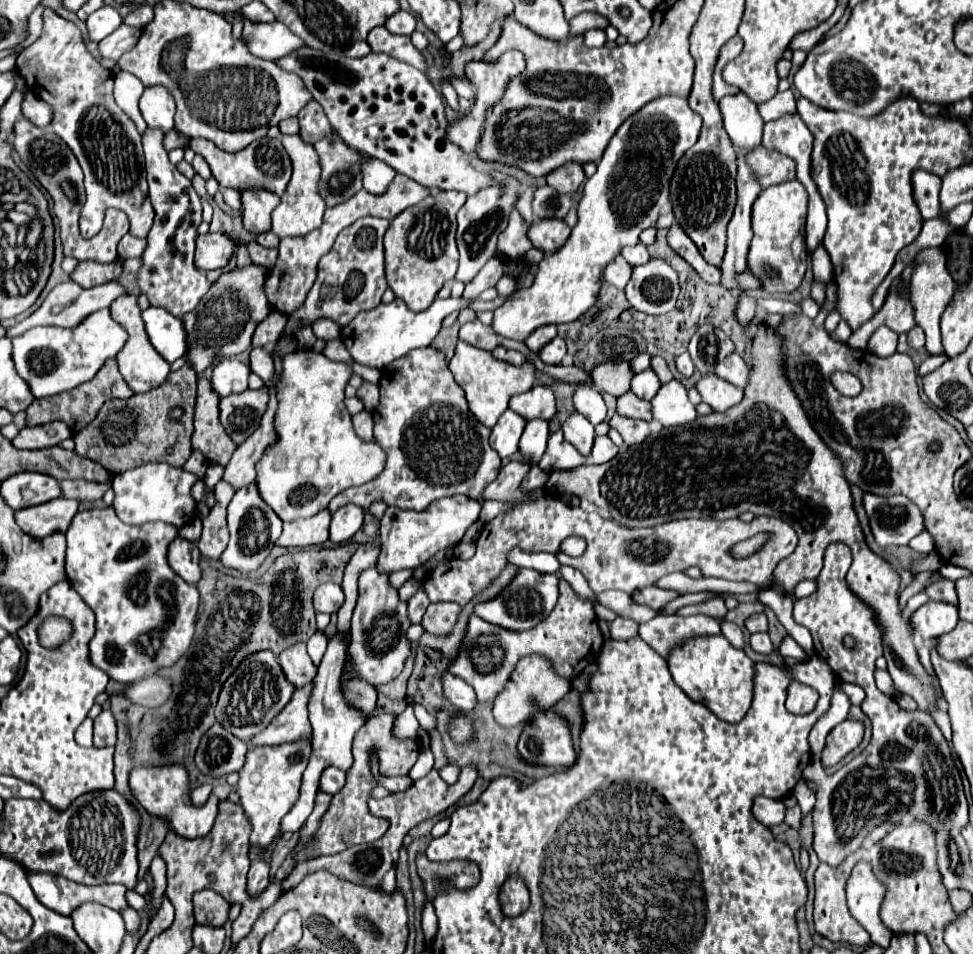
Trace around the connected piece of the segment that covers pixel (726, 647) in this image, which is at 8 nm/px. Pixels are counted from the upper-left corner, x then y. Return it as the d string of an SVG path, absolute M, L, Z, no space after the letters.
M725 636L687 638L669 654L669 672L675 684L695 702L707 706L725 722L739 722L747 714L753 700L753 660L739 648L733 648Z

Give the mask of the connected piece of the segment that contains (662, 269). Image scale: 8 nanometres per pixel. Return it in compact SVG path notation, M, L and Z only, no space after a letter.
M651 258L647 264L633 268L631 280L625 286L625 296L635 310L667 314L673 310L679 296L677 272L665 260Z

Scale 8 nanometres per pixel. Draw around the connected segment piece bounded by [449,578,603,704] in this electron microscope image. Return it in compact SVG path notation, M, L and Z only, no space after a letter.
M561 578L559 600L555 604L555 610L549 614L549 618L545 618L545 622L539 622L535 628L523 632L505 630L471 614L457 656L449 662L449 672L471 684L477 692L479 704L485 704L497 698L497 694L505 688L505 682L509 680L509 672L513 672L513 666L517 666L517 662L525 656L545 654L545 658L553 658L557 674L565 674L565 678L573 680L589 662L595 662L595 658L601 652L601 646L603 636L599 632L591 602L579 598L571 590L571 586Z

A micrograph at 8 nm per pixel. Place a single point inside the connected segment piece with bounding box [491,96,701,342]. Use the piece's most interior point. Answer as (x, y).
(633, 176)

